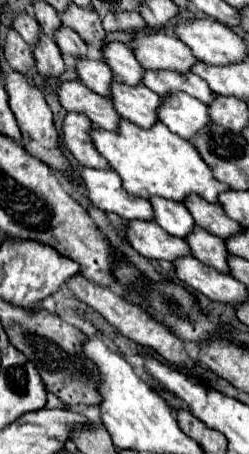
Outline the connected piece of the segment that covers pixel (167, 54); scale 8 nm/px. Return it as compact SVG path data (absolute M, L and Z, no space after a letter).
M134 32L130 48L136 60L148 70L188 72L198 60L176 36L164 32Z

